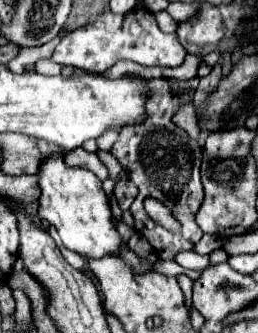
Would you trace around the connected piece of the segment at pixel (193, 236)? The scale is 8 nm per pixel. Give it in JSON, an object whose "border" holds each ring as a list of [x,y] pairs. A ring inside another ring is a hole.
{"border":[[[150,79],[150,87],[152,95],[148,101],[148,119],[140,125],[120,131],[118,141],[114,143],[110,153],[122,163],[124,169],[128,169],[128,177],[140,189],[138,197],[130,207],[130,213],[136,221],[134,229],[156,249],[160,259],[174,259],[178,251],[192,249],[192,245],[198,243],[204,235],[194,221],[204,199],[204,189],[200,183],[202,149],[192,143],[186,131],[172,123],[172,115],[178,111],[178,95],[172,95],[166,79]],[[148,197],[158,199],[174,213],[174,217],[182,225],[178,233],[172,233],[154,221],[144,221],[144,199]]]}

